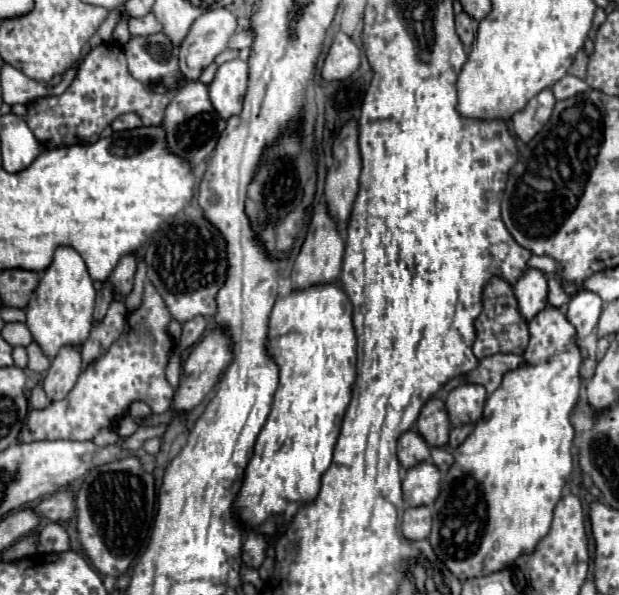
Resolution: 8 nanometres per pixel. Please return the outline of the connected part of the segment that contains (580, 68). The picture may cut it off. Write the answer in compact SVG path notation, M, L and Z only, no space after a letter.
M580 51L580 53L576 55L572 67L568 69L568 73L574 75L574 77L578 77L578 79L584 79L584 75L586 75L586 63L588 63L588 57L584 55L584 51Z

